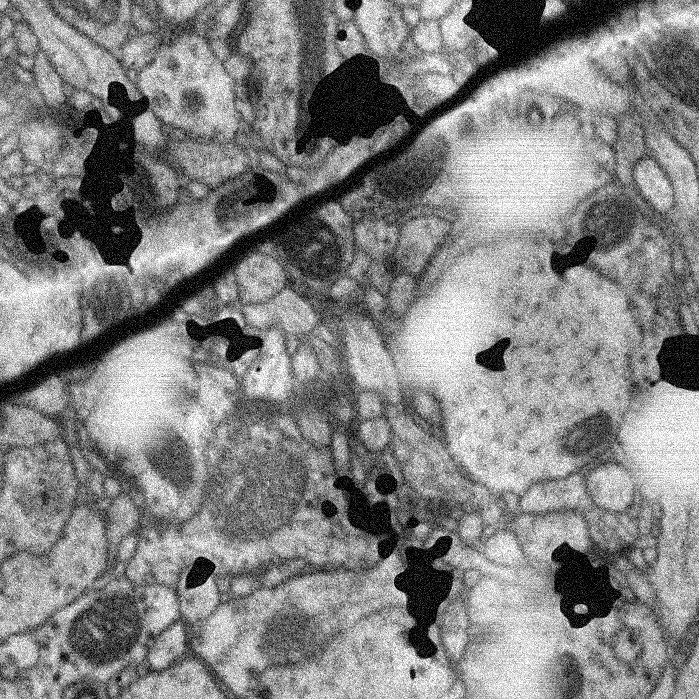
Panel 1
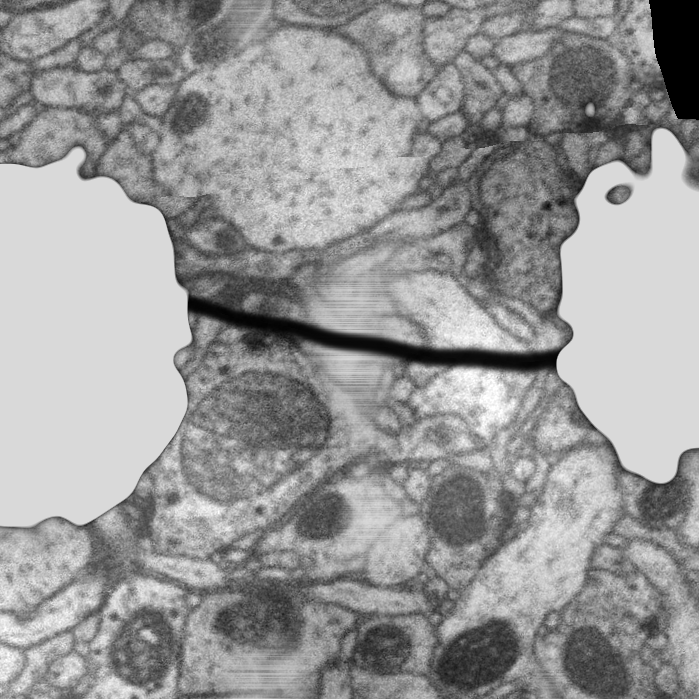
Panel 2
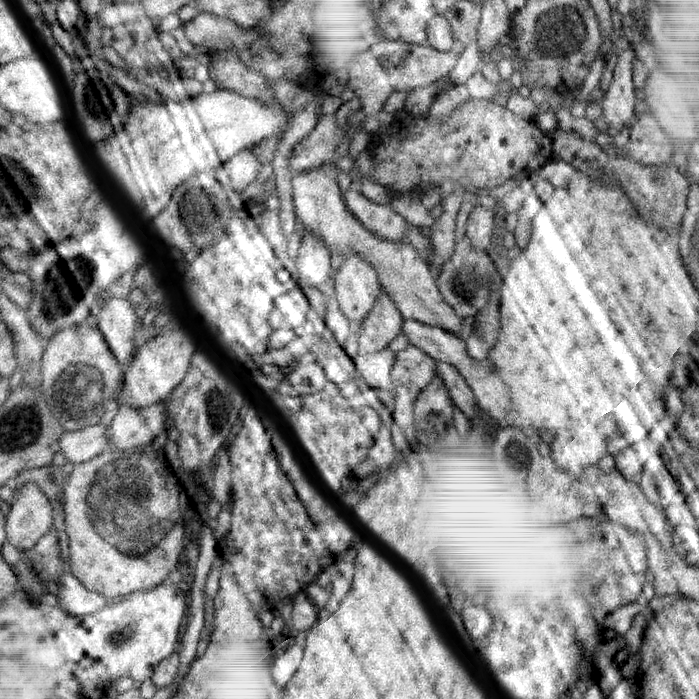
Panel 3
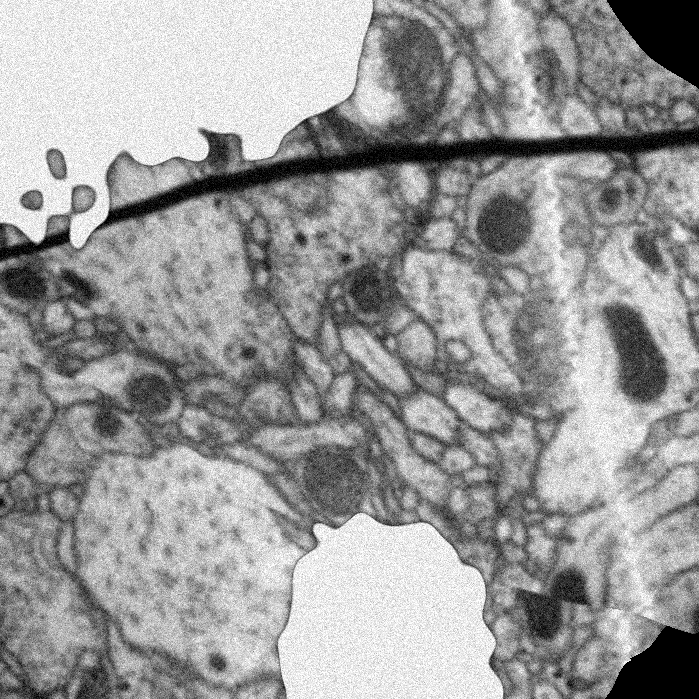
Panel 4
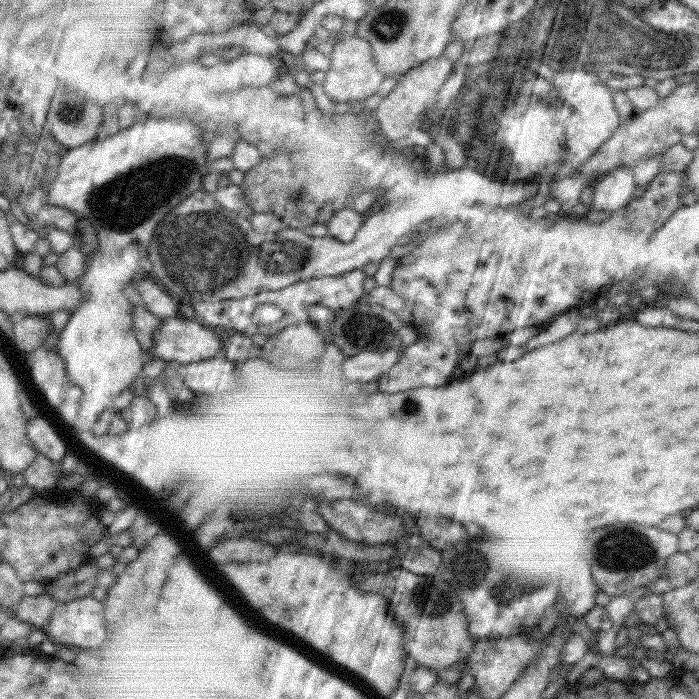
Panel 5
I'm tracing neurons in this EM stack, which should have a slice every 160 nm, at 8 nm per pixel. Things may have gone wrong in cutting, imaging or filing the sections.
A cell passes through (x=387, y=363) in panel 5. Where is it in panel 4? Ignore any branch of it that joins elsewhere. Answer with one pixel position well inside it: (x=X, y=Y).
(x=359, y=342)

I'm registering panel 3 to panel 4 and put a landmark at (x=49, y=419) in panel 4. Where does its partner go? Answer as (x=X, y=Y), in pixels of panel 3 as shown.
(x=581, y=515)

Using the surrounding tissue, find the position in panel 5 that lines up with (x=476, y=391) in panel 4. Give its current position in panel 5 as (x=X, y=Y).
(x=223, y=328)

